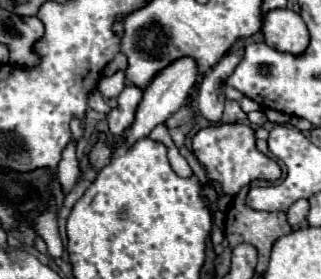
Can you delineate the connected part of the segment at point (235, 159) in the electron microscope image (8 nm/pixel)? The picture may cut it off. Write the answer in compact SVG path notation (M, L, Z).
M212 124L204 130L200 130L192 140L192 150L198 162L206 168L208 178L222 184L222 190L230 196L236 196L238 190L252 180L264 178L264 180L278 180L280 178L280 166L256 150L256 138L254 130L244 124Z

